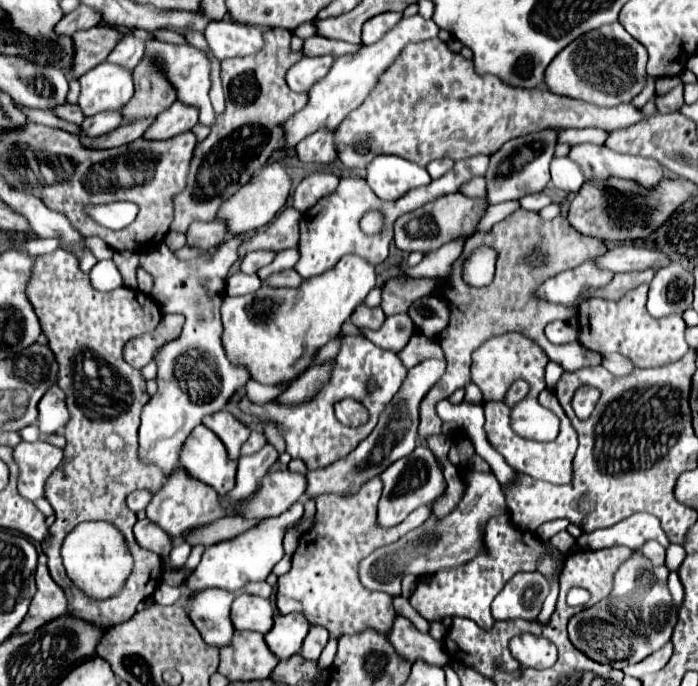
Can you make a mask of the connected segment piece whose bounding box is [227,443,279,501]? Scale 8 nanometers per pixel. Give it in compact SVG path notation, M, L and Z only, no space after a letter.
M265 443L265 447L253 455L241 457L237 469L237 483L233 491L227 493L227 497L233 501L241 501L253 495L253 491L257 491L257 485L261 483L261 477L265 477L265 473L277 461L277 457L279 453L271 443Z

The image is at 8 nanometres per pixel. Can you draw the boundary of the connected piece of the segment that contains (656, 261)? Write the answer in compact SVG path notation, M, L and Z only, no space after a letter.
M617 245L613 249L609 249L603 257L595 259L599 267L611 269L615 273L623 273L623 271L645 271L645 269L653 269L657 271L659 267L667 265L669 259L665 253L657 251L657 249L647 249L647 247L625 247L625 245Z

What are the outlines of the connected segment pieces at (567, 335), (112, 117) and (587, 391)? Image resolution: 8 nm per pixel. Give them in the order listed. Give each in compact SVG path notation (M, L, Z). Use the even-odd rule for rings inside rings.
M551 321L547 327L545 327L545 335L551 343L555 345L561 345L561 343L571 343L571 341L577 341L579 339L579 333L577 329L571 329L565 321Z
M105 111L101 115L95 115L95 117L85 119L79 127L89 137L99 137L99 135L105 135L105 133L117 129L119 125L121 125L121 113L119 111L113 111L113 113L107 113Z
M579 387L571 399L571 407L579 419L589 419L593 413L593 407L599 399L599 391L595 387Z

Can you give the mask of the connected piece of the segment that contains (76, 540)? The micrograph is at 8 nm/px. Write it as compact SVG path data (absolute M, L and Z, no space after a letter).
M107 521L79 523L63 541L61 549L67 577L87 597L105 600L121 591L133 569L133 557L121 531Z

